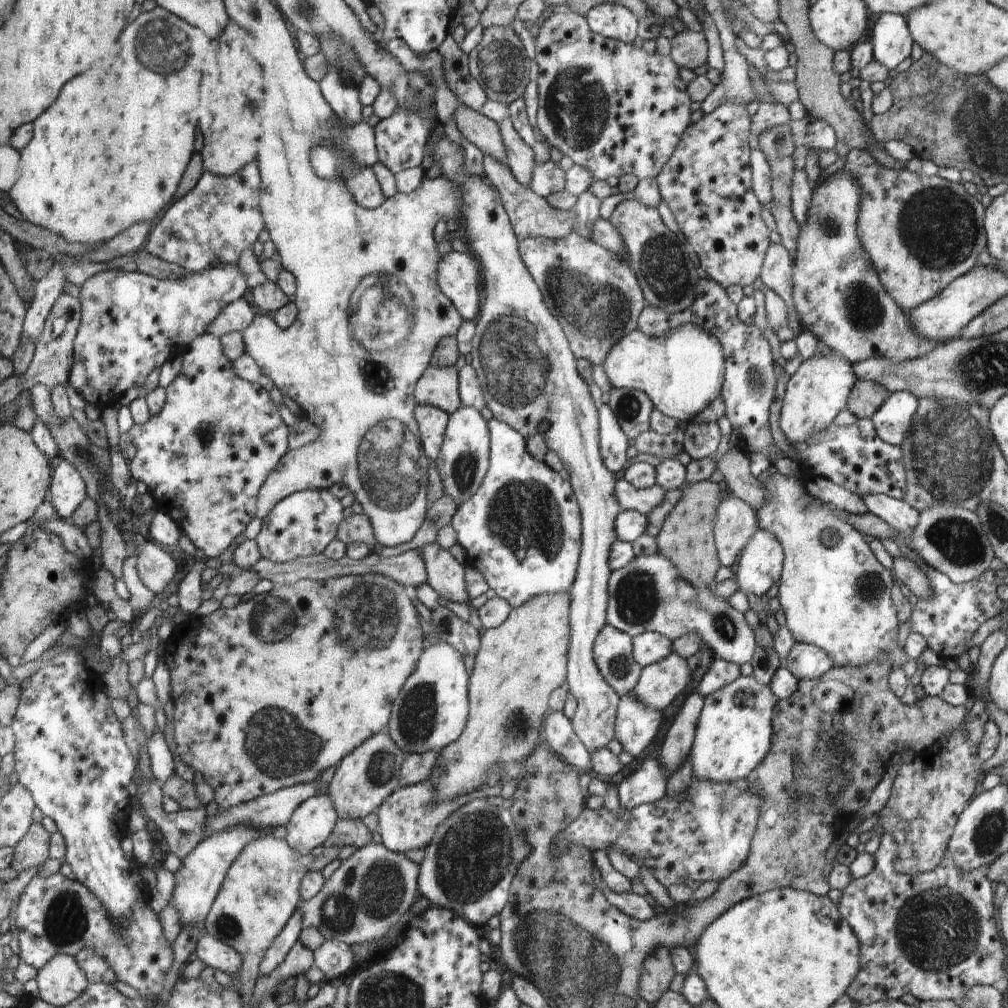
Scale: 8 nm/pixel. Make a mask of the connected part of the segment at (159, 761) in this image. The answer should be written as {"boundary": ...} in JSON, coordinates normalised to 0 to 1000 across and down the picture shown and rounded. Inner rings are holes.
{"boundary":[[[157,718],[152,731],[148,733],[147,742],[150,751],[150,762],[153,770],[156,771],[157,781],[159,781],[169,771],[176,769],[176,765],[173,763],[171,746],[163,733],[162,724]]]}

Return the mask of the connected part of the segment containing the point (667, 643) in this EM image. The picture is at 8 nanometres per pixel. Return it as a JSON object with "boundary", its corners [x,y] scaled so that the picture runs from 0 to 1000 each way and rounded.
{"boundary":[[[641,626],[628,632],[628,652],[637,665],[640,661],[659,655],[667,647],[667,635],[652,627]]]}

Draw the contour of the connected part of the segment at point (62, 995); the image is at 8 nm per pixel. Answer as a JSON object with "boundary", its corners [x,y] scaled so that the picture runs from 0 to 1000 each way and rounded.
{"boundary":[[[65,945],[57,946],[44,961],[40,961],[36,972],[40,988],[57,999],[64,999],[85,986],[90,975],[76,949]]]}

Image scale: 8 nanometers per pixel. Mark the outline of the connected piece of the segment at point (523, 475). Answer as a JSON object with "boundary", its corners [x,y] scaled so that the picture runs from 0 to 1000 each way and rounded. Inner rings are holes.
{"boundary":[[[487,416],[484,419],[486,431],[486,461],[485,466],[481,470],[477,484],[473,486],[463,497],[460,497],[450,509],[446,520],[452,527],[452,538],[462,547],[462,561],[473,563],[477,570],[481,573],[485,583],[492,587],[493,591],[500,593],[507,603],[515,602],[522,599],[526,594],[533,592],[538,588],[563,588],[570,574],[573,555],[576,547],[576,514],[575,503],[570,493],[568,482],[563,476],[560,476],[556,470],[546,464],[542,458],[534,458],[530,456],[524,446],[522,446],[522,438],[520,433],[513,427],[510,427],[501,419]]]}

